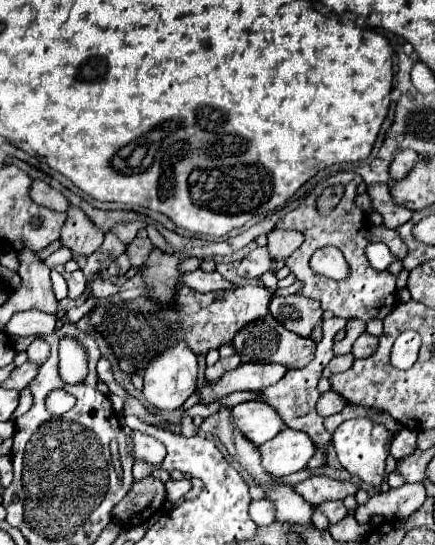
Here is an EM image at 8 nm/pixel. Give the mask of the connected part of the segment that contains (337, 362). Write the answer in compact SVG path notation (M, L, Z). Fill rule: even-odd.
M345 354L345 356L335 356L329 364L327 364L327 368L324 368L322 372L322 376L324 378L330 378L332 375L345 372L351 364L353 364L353 354Z

